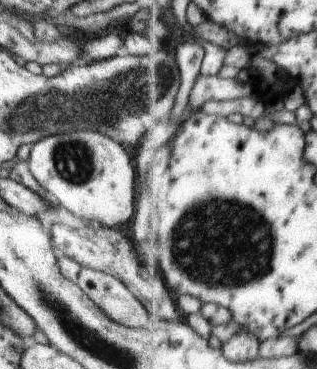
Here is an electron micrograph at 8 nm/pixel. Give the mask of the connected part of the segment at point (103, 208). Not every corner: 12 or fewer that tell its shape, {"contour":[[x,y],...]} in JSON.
{"contour":[[89,130],[33,142],[27,169],[56,204],[128,228],[137,160]]}

